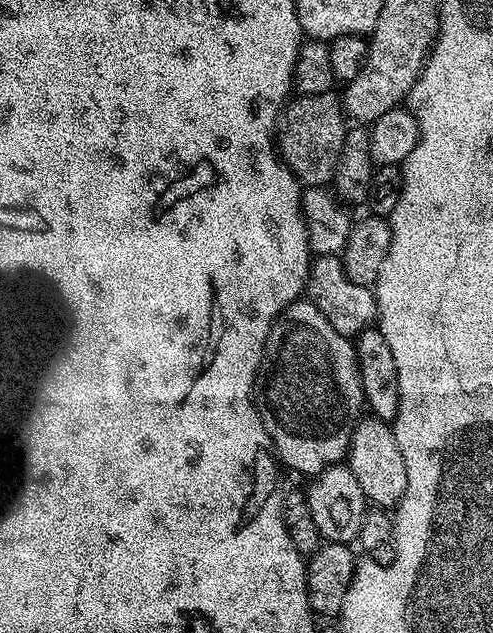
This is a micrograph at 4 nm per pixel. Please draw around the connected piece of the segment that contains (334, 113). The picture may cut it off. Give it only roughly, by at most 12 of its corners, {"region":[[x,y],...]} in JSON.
{"region":[[336,92],[292,100],[275,145],[305,187],[337,176],[347,114]]}

